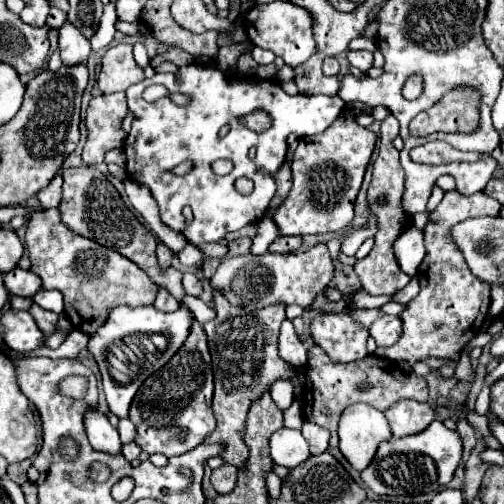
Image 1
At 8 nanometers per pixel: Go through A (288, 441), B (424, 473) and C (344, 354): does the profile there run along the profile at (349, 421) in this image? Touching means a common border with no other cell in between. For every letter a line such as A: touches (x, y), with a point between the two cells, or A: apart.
A: apart
B: touches (375, 453)
C: apart

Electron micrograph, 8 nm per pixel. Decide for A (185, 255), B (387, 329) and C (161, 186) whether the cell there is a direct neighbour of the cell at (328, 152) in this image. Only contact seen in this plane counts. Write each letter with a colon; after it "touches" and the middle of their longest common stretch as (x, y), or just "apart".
A: apart
B: apart
C: touches (324, 129)

